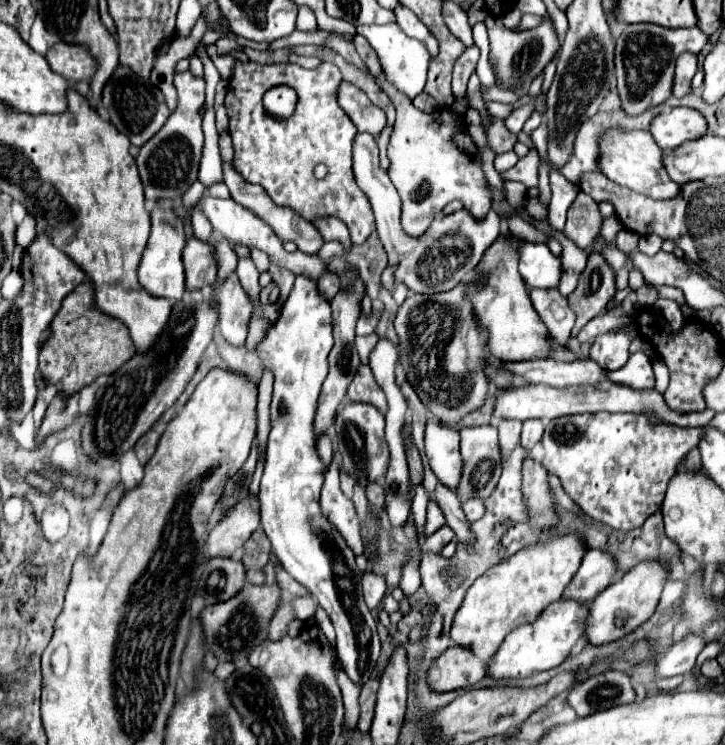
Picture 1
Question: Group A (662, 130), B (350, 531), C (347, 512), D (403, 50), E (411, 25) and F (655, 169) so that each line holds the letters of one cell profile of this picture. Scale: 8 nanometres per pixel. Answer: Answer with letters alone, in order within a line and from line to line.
A
B C
D
E
F

